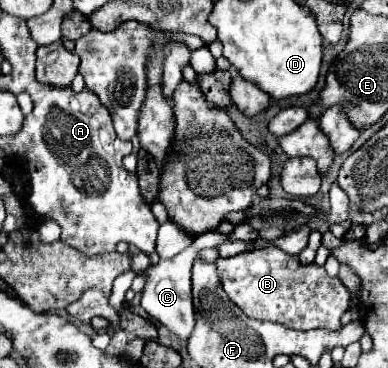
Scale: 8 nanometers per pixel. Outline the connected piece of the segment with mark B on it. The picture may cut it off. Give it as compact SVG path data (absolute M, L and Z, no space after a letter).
M278 246L248 250L232 258L218 258L214 264L224 292L250 318L272 320L294 330L338 330L342 326L340 318L348 310L350 290L340 282L340 278L330 278L324 266L314 262L300 264L298 256L286 254Z

